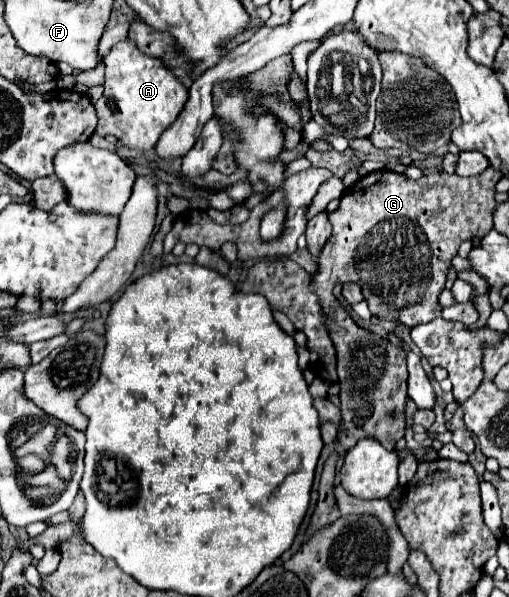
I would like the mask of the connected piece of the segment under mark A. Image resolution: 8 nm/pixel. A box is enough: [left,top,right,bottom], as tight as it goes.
[96,40,188,152]

